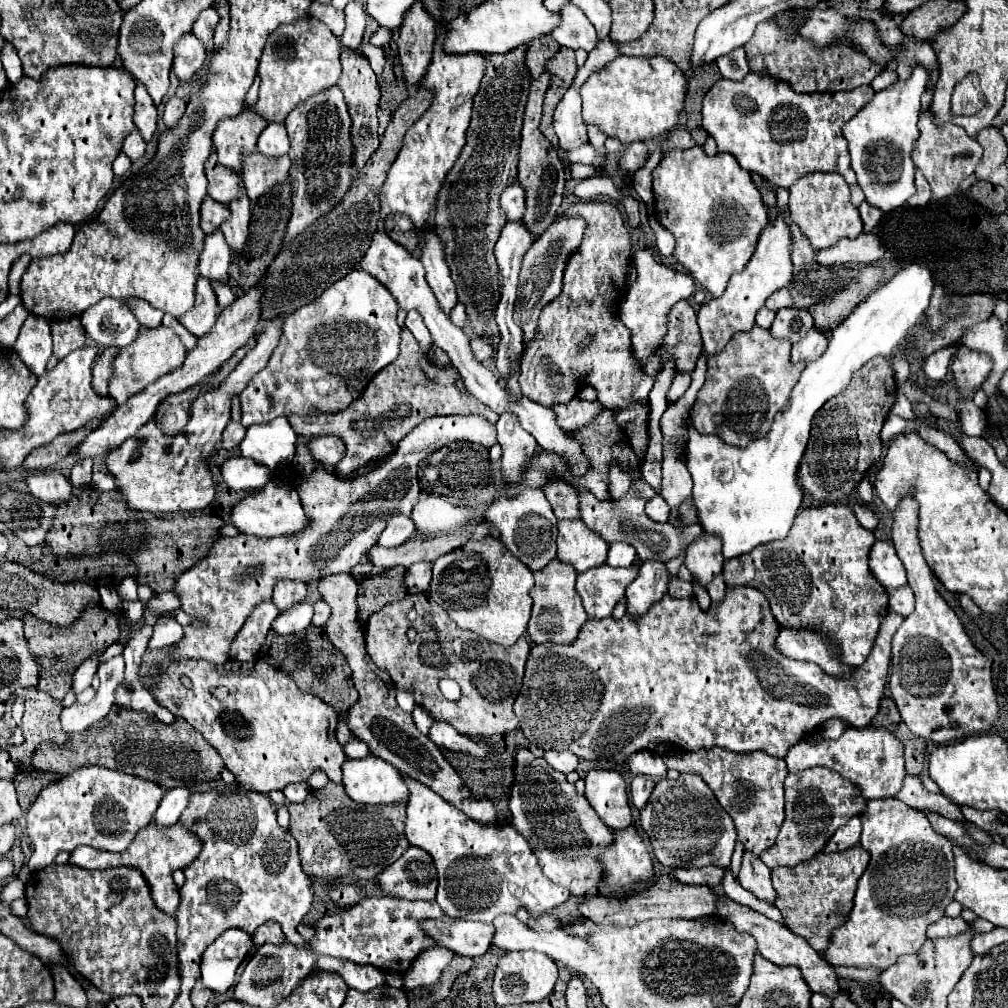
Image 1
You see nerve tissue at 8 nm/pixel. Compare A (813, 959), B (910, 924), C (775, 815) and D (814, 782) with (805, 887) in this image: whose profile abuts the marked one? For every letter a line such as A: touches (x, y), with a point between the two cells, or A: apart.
A: touches (801, 937)
B: touches (853, 896)
C: apart
D: touches (798, 863)

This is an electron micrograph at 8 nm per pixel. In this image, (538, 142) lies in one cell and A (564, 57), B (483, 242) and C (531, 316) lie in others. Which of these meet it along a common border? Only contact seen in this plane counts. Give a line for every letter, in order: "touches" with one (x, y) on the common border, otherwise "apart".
A: touches (540, 123)
B: touches (521, 130)
C: touches (550, 225)

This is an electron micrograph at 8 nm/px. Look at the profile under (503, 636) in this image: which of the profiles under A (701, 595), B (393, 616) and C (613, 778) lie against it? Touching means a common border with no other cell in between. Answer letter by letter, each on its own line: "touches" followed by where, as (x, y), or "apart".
A: apart
B: touches (470, 630)
C: apart

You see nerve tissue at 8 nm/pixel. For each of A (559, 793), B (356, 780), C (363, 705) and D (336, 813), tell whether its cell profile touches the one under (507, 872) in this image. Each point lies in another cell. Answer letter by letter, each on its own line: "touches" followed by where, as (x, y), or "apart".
A: touches (538, 861)
B: touches (405, 785)
C: touches (445, 800)
D: touches (404, 824)

